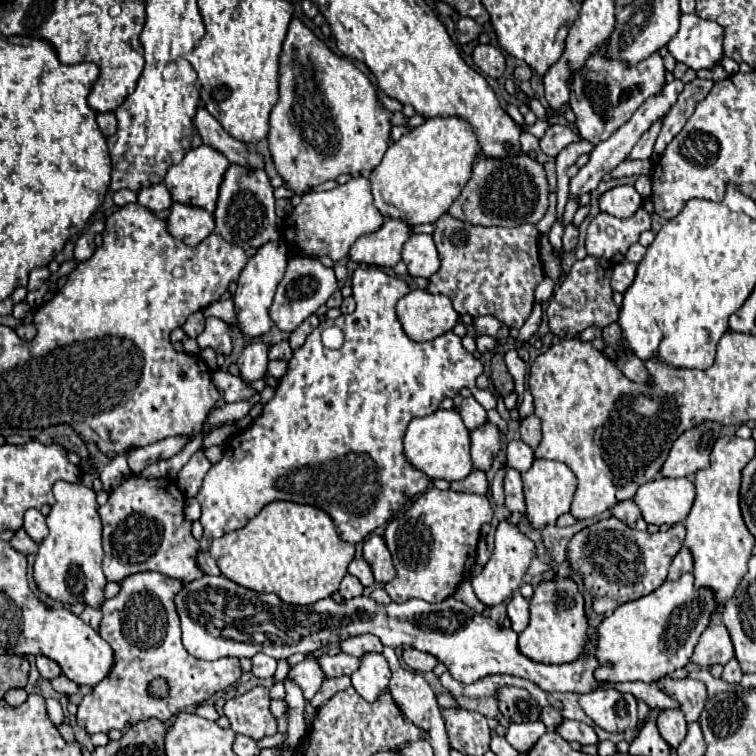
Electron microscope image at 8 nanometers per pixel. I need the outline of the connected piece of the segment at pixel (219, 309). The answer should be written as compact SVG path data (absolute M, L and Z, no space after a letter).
M221 300L217 304L209 304L209 308L203 310L203 316L205 318L215 316L215 318L221 318L229 324L237 324L237 312L235 312L235 306L231 300Z

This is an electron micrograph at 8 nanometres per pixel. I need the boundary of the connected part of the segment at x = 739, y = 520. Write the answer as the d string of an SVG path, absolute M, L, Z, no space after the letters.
M723 436L715 442L711 450L711 466L699 470L695 476L695 502L685 520L687 538L685 546L693 552L695 584L707 586L717 592L717 612L721 612L723 602L731 598L747 572L747 562L751 558L751 548L755 536L745 528L741 508L739 508L739 486L741 472L755 458L755 440L741 440L737 436Z

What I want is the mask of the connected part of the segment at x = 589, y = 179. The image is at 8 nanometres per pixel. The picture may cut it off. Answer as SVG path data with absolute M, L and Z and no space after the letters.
M681 80L667 82L665 88L663 88L663 92L661 92L659 96L653 96L653 98L645 100L645 104L631 116L631 120L629 120L625 126L621 126L609 140L599 142L599 144L593 148L593 152L591 152L591 160L579 170L579 174L577 174L575 178L571 178L571 182L569 182L569 196L571 196L571 198L581 198L583 194L589 194L591 190L597 188L599 180L601 180L607 172L615 170L621 162L625 162L627 156L629 156L629 152L633 150L633 146L635 146L637 140L641 138L641 134L653 124L653 120L659 120L659 118L663 118L663 116L669 112L669 108L675 104L675 100L677 100L677 96L681 94L681 90L683 90L683 82L681 82Z

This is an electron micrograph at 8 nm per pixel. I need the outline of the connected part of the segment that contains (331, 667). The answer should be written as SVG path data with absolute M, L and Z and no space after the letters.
M337 654L337 656L319 656L317 662L321 664L323 672L331 678L339 678L339 676L351 676L359 666L361 666L361 660L355 658L355 656L349 656L349 654Z

